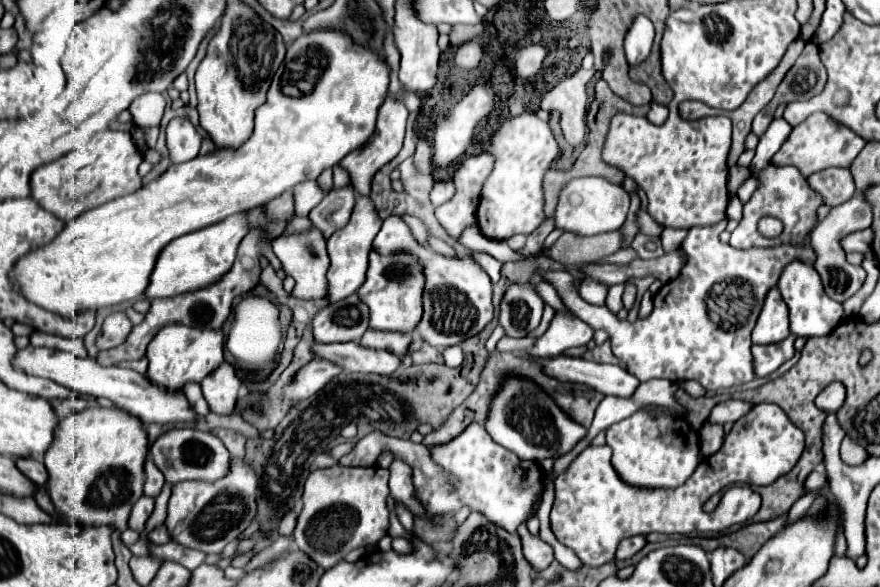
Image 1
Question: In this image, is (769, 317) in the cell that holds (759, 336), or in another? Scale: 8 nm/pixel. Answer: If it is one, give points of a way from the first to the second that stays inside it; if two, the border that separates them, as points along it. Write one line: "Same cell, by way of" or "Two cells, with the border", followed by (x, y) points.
Same cell, by way of (767, 327)

